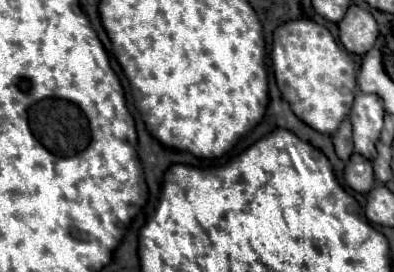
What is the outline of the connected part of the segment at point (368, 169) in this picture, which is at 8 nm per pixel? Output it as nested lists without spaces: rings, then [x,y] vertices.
[[[353,153],[347,167],[345,167],[345,183],[359,191],[359,193],[369,193],[371,187],[375,185],[375,177],[373,177],[373,167],[371,161],[365,159],[359,153]]]

